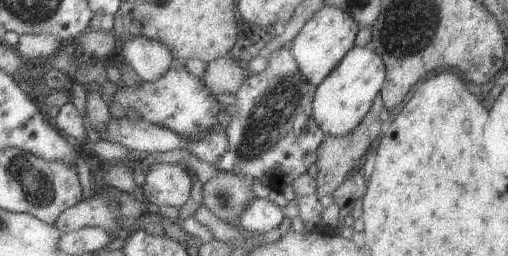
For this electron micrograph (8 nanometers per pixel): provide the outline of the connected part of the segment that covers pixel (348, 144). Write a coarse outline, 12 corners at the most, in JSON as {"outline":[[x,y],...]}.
{"outline":[[377,95],[355,132],[325,135],[317,163],[319,197],[345,181],[377,137]]}

